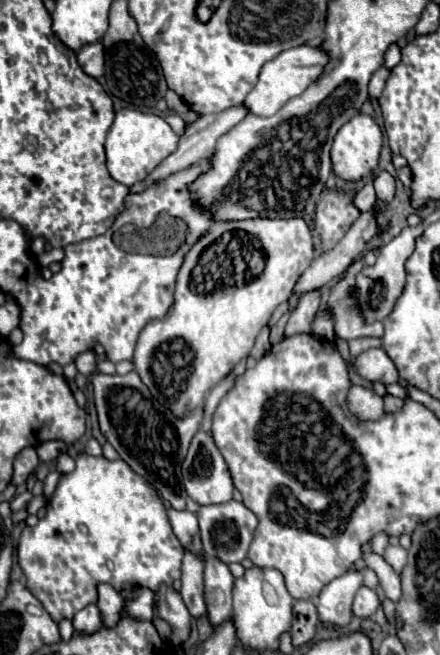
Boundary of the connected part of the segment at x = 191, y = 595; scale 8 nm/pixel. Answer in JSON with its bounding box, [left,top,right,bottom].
[180,549,206,617]

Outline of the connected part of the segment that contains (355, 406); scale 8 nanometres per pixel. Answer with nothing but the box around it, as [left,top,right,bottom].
[348,385,386,421]

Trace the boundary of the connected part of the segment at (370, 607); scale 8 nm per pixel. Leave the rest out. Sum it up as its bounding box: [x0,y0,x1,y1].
[352,587,380,619]

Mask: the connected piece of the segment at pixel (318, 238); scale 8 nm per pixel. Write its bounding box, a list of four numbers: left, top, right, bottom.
[314,191,360,253]

